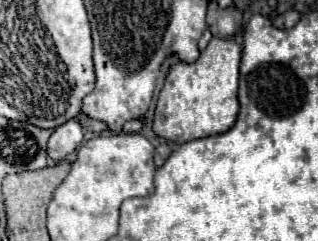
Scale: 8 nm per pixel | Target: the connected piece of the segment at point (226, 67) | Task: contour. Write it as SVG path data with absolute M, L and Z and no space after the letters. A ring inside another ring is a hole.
M212 38L194 64L178 62L170 68L164 88L158 96L154 114L154 132L176 144L228 132L240 112L238 102L238 70L242 48L236 40Z

